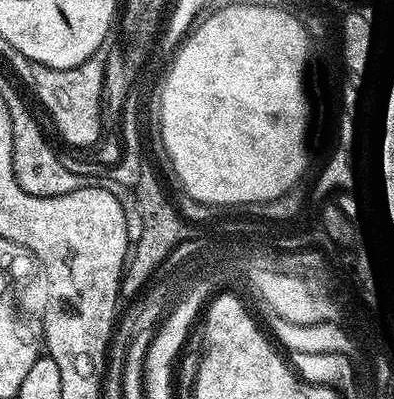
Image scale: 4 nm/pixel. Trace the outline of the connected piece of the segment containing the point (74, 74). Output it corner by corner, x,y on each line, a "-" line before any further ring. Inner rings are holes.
91,58
84,61
84,70
66,68
55,70
49,66
43,66
37,62
28,65
28,70
34,76
27,82
30,90
36,93
36,98
48,109
56,130
72,146
88,148
100,138
100,105
106,102
105,95
105,74
101,72
100,66
96,66
-
72,82
80,86
80,94
72,90

